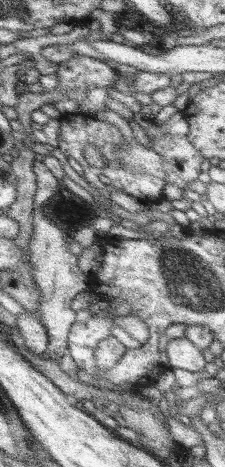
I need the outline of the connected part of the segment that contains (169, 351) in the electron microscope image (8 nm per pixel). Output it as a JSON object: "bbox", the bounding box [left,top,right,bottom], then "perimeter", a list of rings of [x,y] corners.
{"bbox":[165,337,205,371],"perimeter":[[[185,337],[183,339],[169,339],[165,347],[165,367],[167,369],[185,369],[185,371],[203,371],[205,361],[201,357],[201,351],[189,343]]]}

